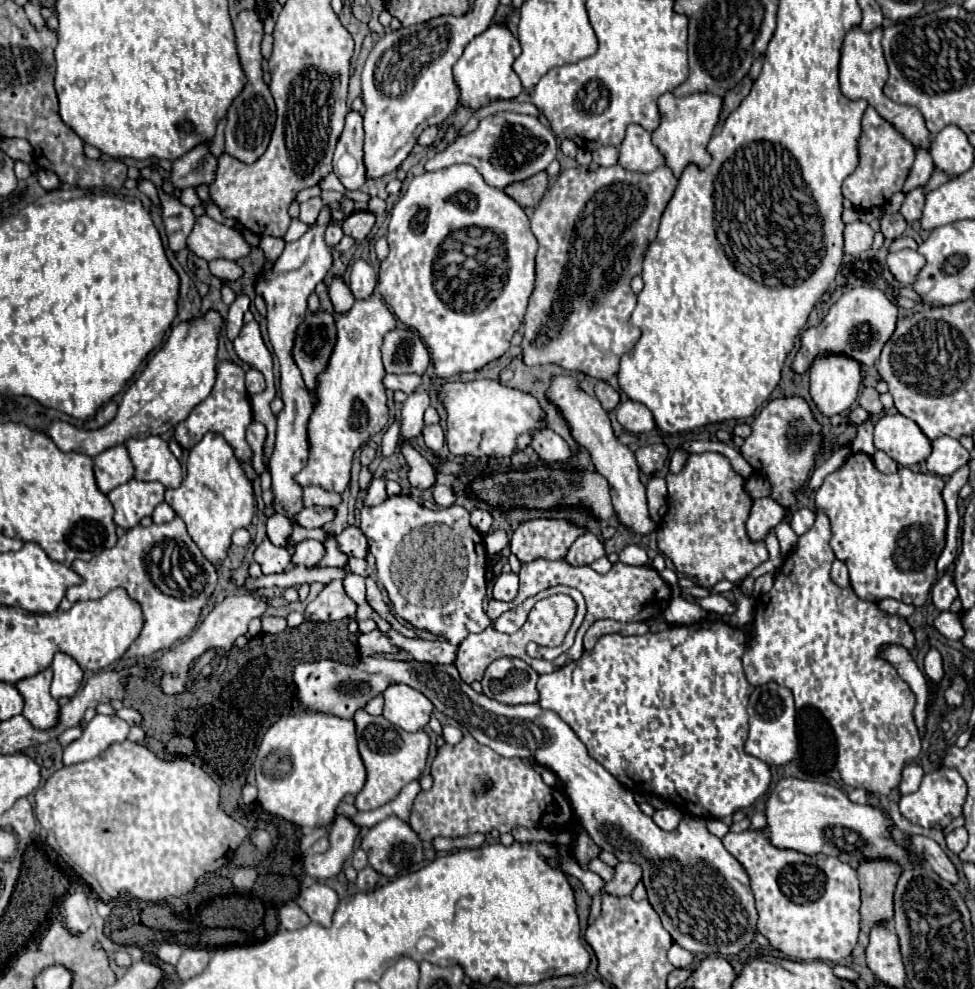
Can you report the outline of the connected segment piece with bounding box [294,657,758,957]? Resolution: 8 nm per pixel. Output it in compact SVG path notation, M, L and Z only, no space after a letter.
M364 657L358 665L342 665L342 663L336 663L336 661L300 663L300 665L296 665L296 669L294 669L294 683L296 683L296 687L298 687L298 699L300 699L300 705L302 705L304 711L322 711L322 713L340 715L340 717L346 717L346 719L352 719L356 709L364 707L368 699L372 699L374 695L382 693L382 691L384 691L388 685L392 685L392 683L406 683L406 685L418 689L418 691L422 691L422 693L424 693L424 695L434 703L434 707L436 707L438 711L442 711L444 715L448 715L448 717L456 719L458 723L462 723L478 743L490 747L492 751L496 751L496 753L502 755L502 757L532 759L532 761L536 761L536 763L548 767L548 769L550 769L550 771L552 771L552 773L562 781L562 785L564 785L564 793L568 795L568 801L572 803L574 817L576 817L576 821L586 829L586 833L592 837L592 841L594 841L600 849L614 853L618 861L630 861L630 863L636 863L636 865L642 867L642 883L644 883L644 887L646 887L646 891L648 891L648 901L650 901L650 905L654 907L654 911L658 913L658 917L660 917L660 921L662 921L662 927L670 933L670 937L672 937L680 947L684 947L684 949L688 949L688 951L692 951L692 953L724 955L724 957L726 957L726 955L736 955L736 953L740 953L746 945L752 943L754 933L756 933L756 919L758 919L758 913L756 913L756 907L754 907L754 897L752 897L750 885L748 885L748 875L746 875L744 867L742 867L742 865L740 865L740 863L738 863L738 861L736 861L736 859L734 859L734 857L724 849L722 841L720 841L716 835L712 835L712 833L708 831L706 821L704 821L702 817L684 815L682 821L680 821L680 825L678 825L672 833L662 831L662 829L660 829L660 827L658 827L658 825L656 825L648 815L644 815L644 813L640 811L640 807L636 805L632 793L630 793L622 783L618 783L618 781L616 781L616 779L614 779L614 777L612 777L612 775L610 775L610 773L608 773L608 771L606 771L606 769L604 769L596 759L592 759L592 757L588 755L588 749L584 747L584 743L580 743L580 739L578 739L578 735L572 731L572 727L568 727L568 723L564 723L564 721L560 719L560 715L556 715L554 711L544 711L540 705L512 705L512 707L510 707L510 705L502 705L502 703L498 703L498 701L494 701L494 699L488 699L486 695L478 695L470 685L466 685L466 683L458 677L458 671L456 671L454 665L432 665L432 663L418 663L418 661L402 663L402 661L390 661L390 659L384 659L384 657Z

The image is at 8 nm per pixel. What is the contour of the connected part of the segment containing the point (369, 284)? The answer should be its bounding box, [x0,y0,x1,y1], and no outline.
[348,259,376,299]

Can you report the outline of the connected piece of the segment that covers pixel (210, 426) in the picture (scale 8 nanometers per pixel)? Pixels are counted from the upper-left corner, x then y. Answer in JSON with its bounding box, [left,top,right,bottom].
[174,361,252,461]

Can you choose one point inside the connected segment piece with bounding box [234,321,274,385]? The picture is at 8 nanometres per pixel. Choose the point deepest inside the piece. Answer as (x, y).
(249, 346)

